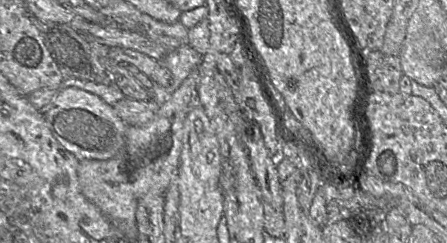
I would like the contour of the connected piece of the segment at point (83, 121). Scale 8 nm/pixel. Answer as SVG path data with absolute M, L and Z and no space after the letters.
M72 87L61 90L46 106L44 117L57 141L77 160L108 160L118 156L125 147L127 124L118 116L112 105L85 90Z

